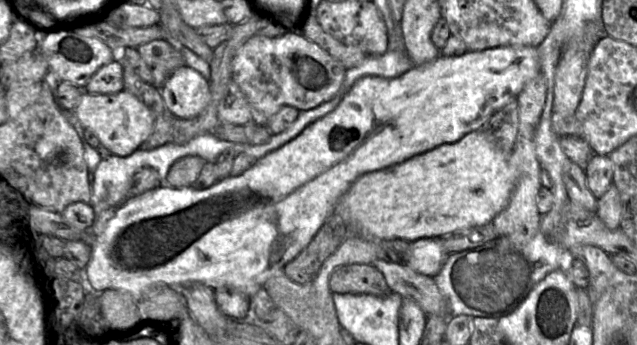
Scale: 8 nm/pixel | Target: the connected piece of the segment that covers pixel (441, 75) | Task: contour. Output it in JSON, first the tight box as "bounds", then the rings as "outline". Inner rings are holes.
{"bounds":[86,45,540,303],"outline":[[[512,45],[482,51],[467,51],[459,57],[439,55],[433,61],[414,66],[406,73],[394,78],[362,77],[353,84],[333,111],[311,123],[287,144],[256,160],[249,169],[240,175],[227,176],[218,180],[211,187],[202,190],[196,190],[191,186],[174,188],[161,184],[138,196],[128,198],[116,209],[115,214],[106,223],[101,234],[95,237],[94,244],[91,247],[91,259],[86,267],[88,289],[96,293],[101,293],[108,289],[122,290],[130,293],[137,303],[143,297],[143,294],[155,285],[181,288],[189,283],[200,283],[213,290],[228,287],[241,291],[250,300],[272,275],[282,271],[284,266],[309,244],[325,221],[334,214],[334,209],[339,199],[361,175],[401,163],[442,144],[457,142],[468,133],[482,129],[496,112],[518,96],[527,81],[533,79],[539,73],[540,63],[537,48]]]}

